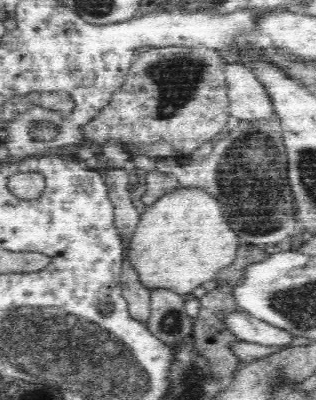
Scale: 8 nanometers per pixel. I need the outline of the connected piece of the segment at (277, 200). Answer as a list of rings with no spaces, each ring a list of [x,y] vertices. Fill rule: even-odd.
[[[277,119],[264,120],[241,120],[239,126],[230,131],[227,137],[220,141],[214,141],[213,151],[199,161],[178,162],[169,160],[156,161],[156,169],[167,171],[181,187],[187,189],[200,189],[220,204],[224,219],[239,236],[241,244],[254,243],[255,245],[274,245],[283,241],[285,237],[294,235],[300,225],[295,213],[297,213],[297,202],[293,196],[293,189],[288,181],[288,155],[284,145],[282,128]]]

